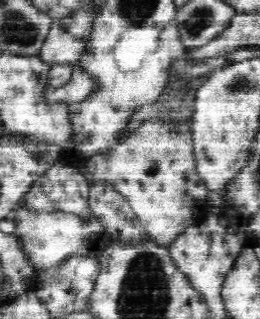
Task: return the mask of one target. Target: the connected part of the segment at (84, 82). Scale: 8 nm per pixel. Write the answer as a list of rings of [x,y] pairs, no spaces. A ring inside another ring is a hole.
[[[76,64],[74,65],[74,73],[66,81],[66,85],[49,87],[49,91],[45,93],[46,102],[50,102],[50,106],[57,105],[59,102],[66,102],[66,104],[75,106],[84,99],[90,99],[94,90],[97,90],[97,85],[95,85],[91,75],[88,75],[87,71]]]

